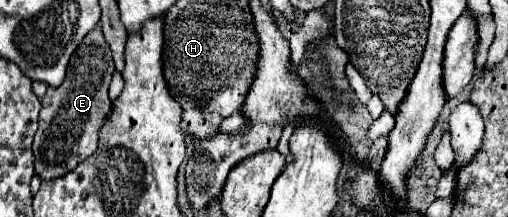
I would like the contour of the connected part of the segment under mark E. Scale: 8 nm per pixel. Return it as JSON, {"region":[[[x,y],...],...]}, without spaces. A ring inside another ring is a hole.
{"region":[[[101,27],[93,29],[75,49],[75,55],[71,55],[69,67],[67,67],[67,77],[59,87],[47,89],[45,97],[41,99],[41,115],[39,115],[39,129],[35,133],[33,141],[33,153],[35,153],[35,173],[41,175],[41,179],[55,179],[63,177],[67,171],[75,169],[83,159],[87,159],[91,153],[97,149],[97,139],[99,139],[99,129],[105,119],[105,115],[111,111],[111,99],[107,95],[111,75],[115,71],[111,49],[101,33]]]}

